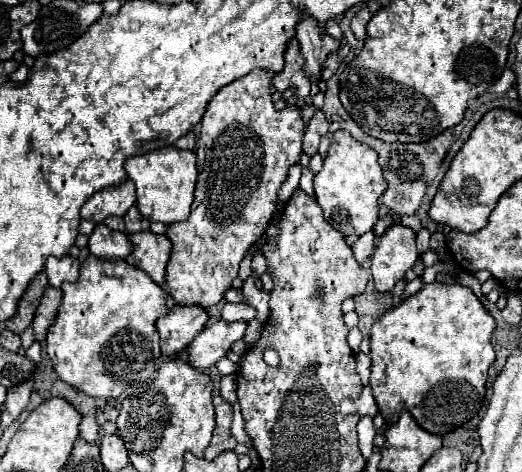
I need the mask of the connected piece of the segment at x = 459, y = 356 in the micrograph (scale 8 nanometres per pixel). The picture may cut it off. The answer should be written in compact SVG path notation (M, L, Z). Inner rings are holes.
M426 284L420 292L380 316L380 320L370 328L370 386L386 422L390 412L402 412L402 408L406 408L426 432L444 436L472 420L484 406L486 376L494 362L494 348L490 344L494 328L496 322L490 312L470 288L460 284Z

